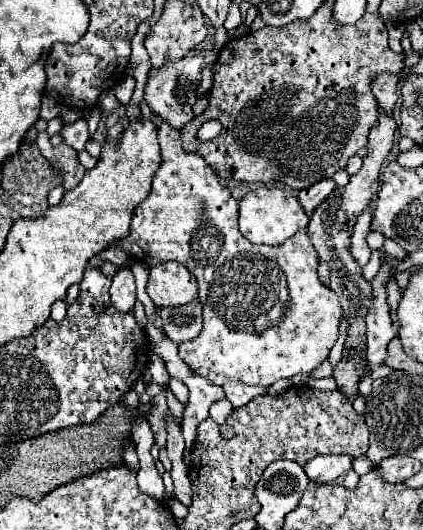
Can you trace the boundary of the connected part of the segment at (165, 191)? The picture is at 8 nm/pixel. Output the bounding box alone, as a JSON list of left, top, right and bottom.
[117,101,341,386]

